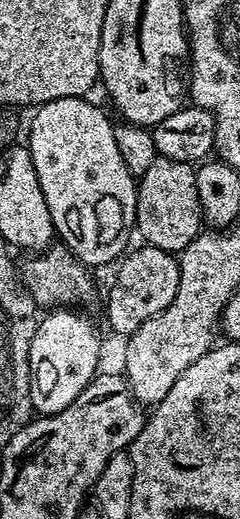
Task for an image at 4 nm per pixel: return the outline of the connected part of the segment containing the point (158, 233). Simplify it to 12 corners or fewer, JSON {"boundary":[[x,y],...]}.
{"boundary":[[192,164],[139,178],[136,231],[179,254],[203,231]]}

